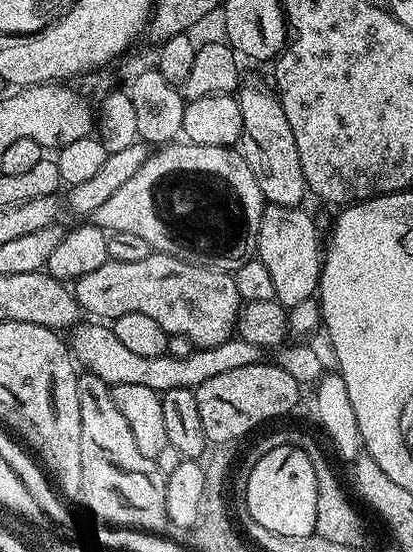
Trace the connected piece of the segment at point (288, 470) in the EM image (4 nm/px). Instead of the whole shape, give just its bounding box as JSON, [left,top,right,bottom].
[243,446,317,536]

